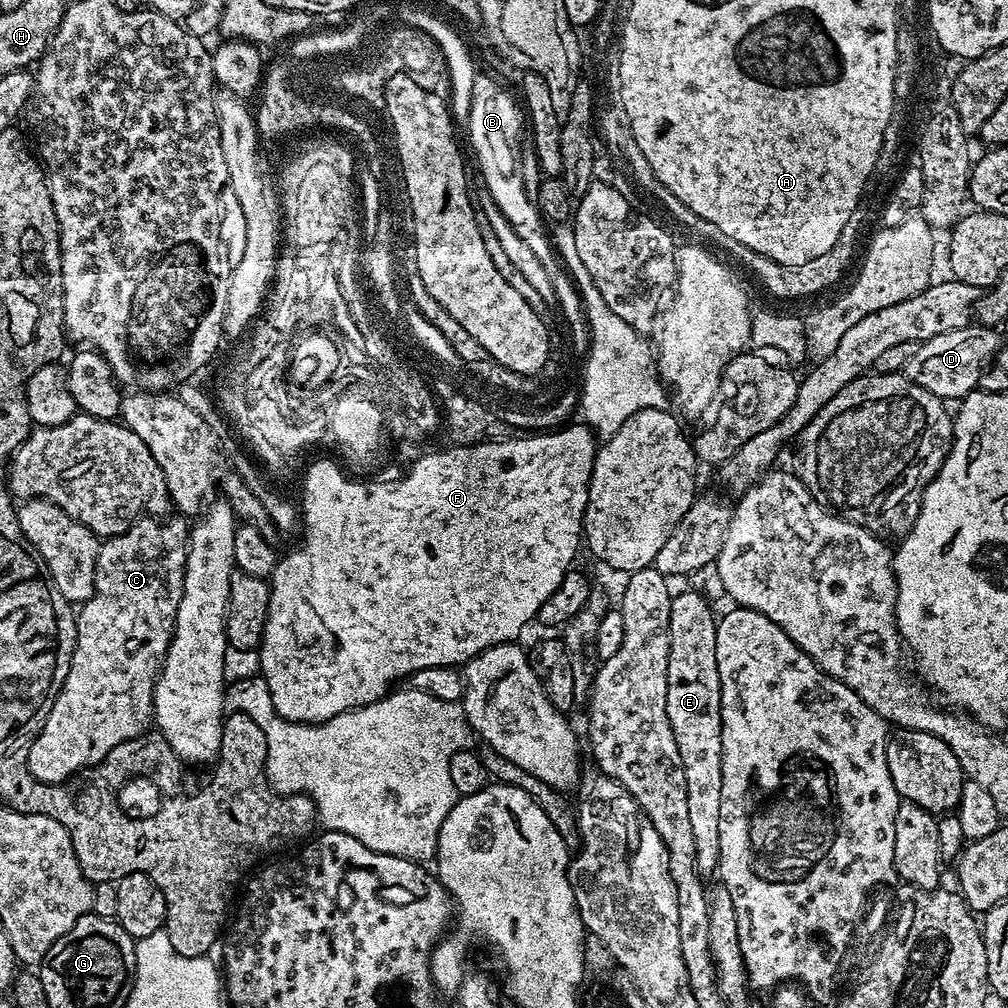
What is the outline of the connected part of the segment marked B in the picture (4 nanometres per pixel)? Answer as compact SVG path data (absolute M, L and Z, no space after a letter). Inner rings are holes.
M484 74L476 75L466 135L472 139L472 148L476 151L476 160L480 163L481 174L484 175L482 184L487 189L487 195L492 196L498 210L506 214L518 238L522 238L522 242L530 246L531 252L534 253L534 261L542 262L542 267L547 269L551 280L556 281L558 274L562 271L561 261L554 251L554 244L549 233L548 236L544 233L546 224L530 195L530 188L520 181L520 156L516 153L516 143L520 140L522 108L517 97L513 96L498 81L491 80Z

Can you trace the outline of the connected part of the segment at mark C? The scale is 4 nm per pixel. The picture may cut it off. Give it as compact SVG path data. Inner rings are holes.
M145 514L139 520L134 521L122 534L109 536L101 543L100 553L96 559L96 593L79 605L76 618L76 645L70 662L70 670L66 674L60 693L54 698L50 714L40 725L34 739L28 746L28 768L32 772L32 777L36 780L41 780L47 784L63 784L71 781L75 772L81 771L80 773L83 773L85 770L93 768L95 764L103 764L106 754L109 754L114 746L126 742L127 739L138 738L139 735L153 727L152 695L156 693L156 680L160 677L160 667L164 665L164 655L168 653L168 647L172 641L172 631L176 625L176 615L178 614L178 602L182 602L184 571L186 570L186 558L188 557L190 524L187 519L176 519L180 520L163 520Z

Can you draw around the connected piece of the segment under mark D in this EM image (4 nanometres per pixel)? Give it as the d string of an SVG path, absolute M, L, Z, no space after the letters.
M973 322L965 328L946 330L946 334L934 334L934 338L918 343L914 358L906 362L903 375L910 382L930 390L930 394L945 402L959 402L971 392L977 391L982 374L988 371L988 365L1002 347L1002 340L995 327Z

